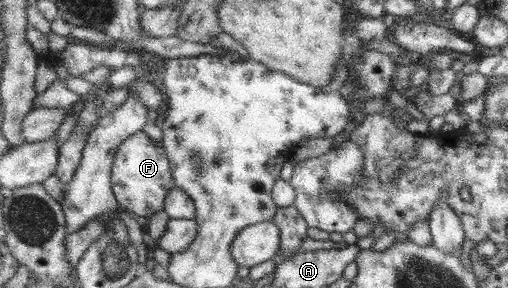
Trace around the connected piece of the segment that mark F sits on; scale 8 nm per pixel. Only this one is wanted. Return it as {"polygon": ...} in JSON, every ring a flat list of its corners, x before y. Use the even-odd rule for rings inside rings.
{"polygon":[[144,130,131,135,117,149,117,159,113,171,115,194,120,206,137,215,151,218,157,211,166,209,167,197,177,186,171,160,162,142,149,136]]}

